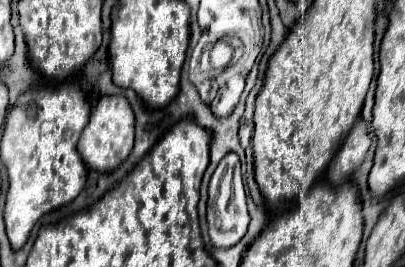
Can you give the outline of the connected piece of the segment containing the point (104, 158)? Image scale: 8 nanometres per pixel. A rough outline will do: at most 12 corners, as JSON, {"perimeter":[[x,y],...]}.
{"perimeter":[[102,96],[78,142],[84,162],[110,172],[134,146],[124,96]]}

